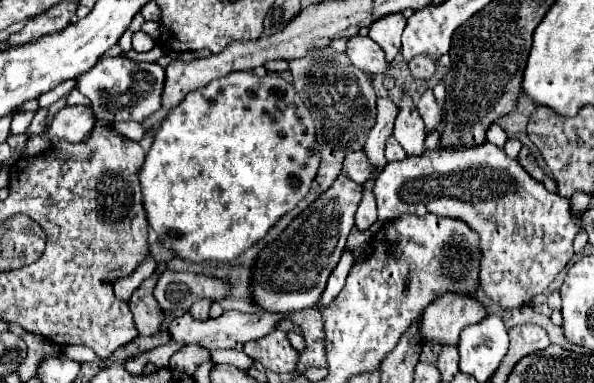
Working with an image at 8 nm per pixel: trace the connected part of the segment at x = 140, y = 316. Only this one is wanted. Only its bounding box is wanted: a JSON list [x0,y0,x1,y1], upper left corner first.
[128,272,164,336]

